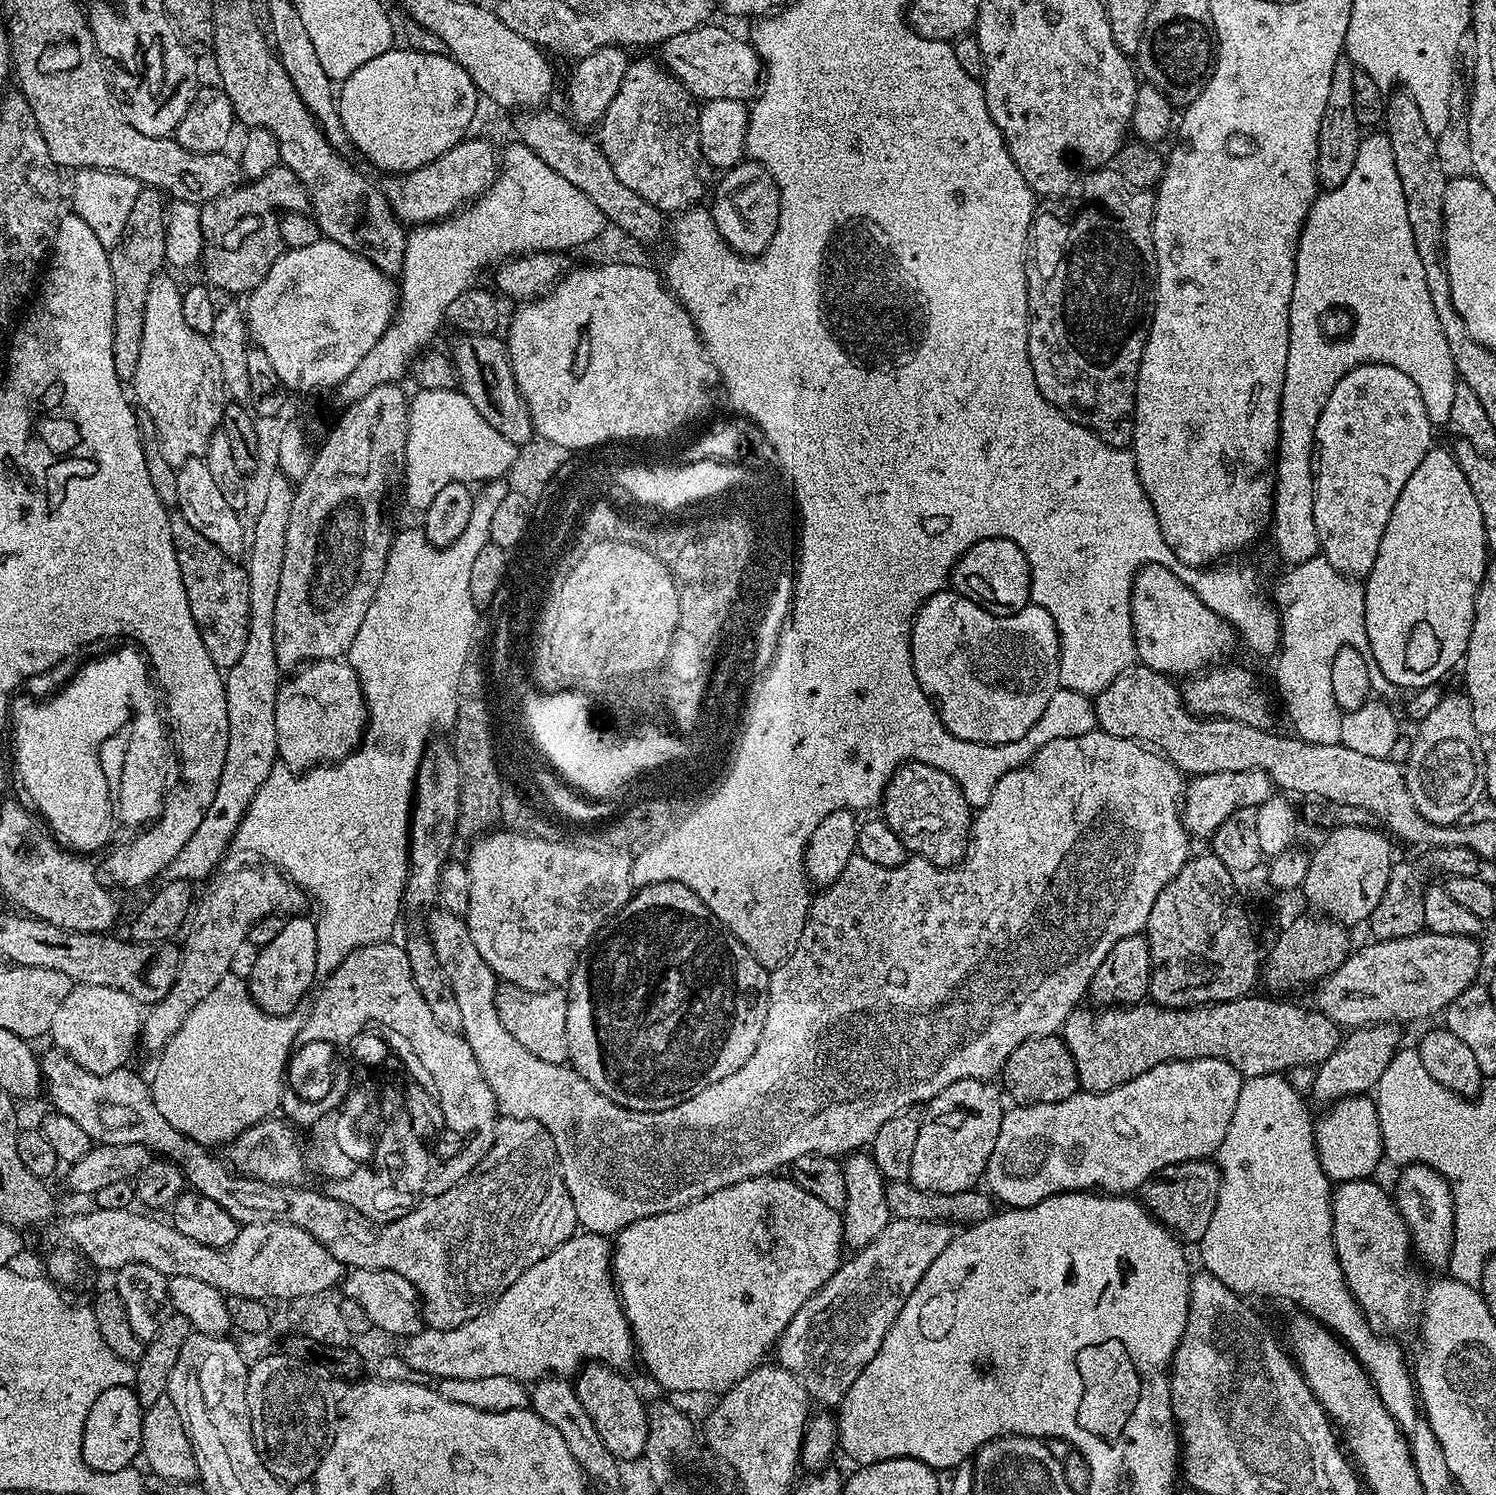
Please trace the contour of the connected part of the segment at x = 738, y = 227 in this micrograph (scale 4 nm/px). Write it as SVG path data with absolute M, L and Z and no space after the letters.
M751 158L741 159L739 164L727 169L716 184L710 211L714 226L729 248L740 256L761 256L774 238L780 213L780 187L760 164Z

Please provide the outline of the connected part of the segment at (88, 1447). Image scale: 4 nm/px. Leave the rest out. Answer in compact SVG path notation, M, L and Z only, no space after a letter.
M110 1386L94 1398L82 1430L82 1458L96 1472L117 1472L129 1467L142 1452L142 1422L145 1407L132 1386Z

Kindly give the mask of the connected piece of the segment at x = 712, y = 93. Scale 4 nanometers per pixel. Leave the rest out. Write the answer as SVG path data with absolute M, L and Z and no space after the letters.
M705 22L690 30L688 43L688 93L697 101L738 100L748 102L755 97L762 83L760 55L747 39L739 40L713 22Z

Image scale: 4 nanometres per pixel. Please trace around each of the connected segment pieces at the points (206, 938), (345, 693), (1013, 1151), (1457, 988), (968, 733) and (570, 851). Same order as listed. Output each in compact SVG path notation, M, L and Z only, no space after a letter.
M271 866L260 867L264 868L240 868L237 872L232 872L229 876L222 877L205 894L204 901L200 905L198 905L199 903L195 905L194 911L190 916L190 923L186 928L188 937L185 938L184 944L182 943L180 969L177 970L177 977L174 978L169 993L161 1001L147 1009L147 1031L149 1028L152 1032L171 1034L178 1030L178 1026L182 1026L182 1022L186 1020L186 1014L190 1014L190 1010L194 1010L194 1006L198 1006L198 1002L202 1002L202 998L206 998L206 994L210 994L210 990L214 990L214 986L218 986L222 976L233 971L232 959L235 958L236 951L240 947L245 947L250 926L254 926L254 922L258 922L258 918L266 918L273 914L300 914L307 909L304 907L310 904L310 900L304 889L299 888L296 883L289 880L281 871Z
M340 658L313 660L293 676L293 680L285 679L276 689L274 730L278 730L279 763L301 773L325 762L348 758L364 739L366 727L364 695L354 670Z
M1202 1058L1201 1060L1171 1060L1169 1064L1154 1066L1154 1070L1146 1070L1138 1078L1126 1082L1109 1092L1085 1092L1077 1091L1076 1095L1066 1098L1062 1102L1053 1104L1022 1104L1009 1107L1005 1111L998 1138L994 1142L994 1150L990 1150L988 1165L984 1167L983 1179L988 1180L987 1191L1001 1205L1010 1208L1029 1208L1038 1202L1042 1202L1051 1196L1057 1196L1063 1192L1090 1192L1097 1191L1101 1194L1132 1194L1140 1189L1148 1179L1171 1164L1186 1162L1187 1160L1202 1160L1211 1157L1219 1148L1222 1138L1226 1138L1226 1130L1230 1130L1230 1118L1234 1118L1234 1106L1238 1106L1238 1094L1242 1090L1244 1080L1240 1072L1234 1070L1226 1062L1218 1058Z
M1421 930L1410 938L1377 940L1365 948L1353 951L1335 970L1315 985L1317 1012L1326 1014L1341 1029L1366 1028L1369 1024L1391 1024L1393 1022L1427 1021L1427 1016L1443 1013L1462 990L1477 983L1480 972L1479 939L1470 936L1434 934Z
M941 590L935 592L924 605L917 610L912 622L912 669L928 699L936 706L936 711L940 714L940 721L944 723L944 728L954 734L954 738L965 740L966 742L978 742L979 744L1009 744L1018 742L1042 718L1046 706L1050 706L1050 698L1060 687L1060 635L1054 626L1054 618L1046 614L1042 606L1034 602L1029 602L1022 610L1011 612L1008 616L995 616L992 612L982 610L970 598L958 594L954 590Z
M492 830L481 835L467 849L466 863L470 874L470 902L466 913L466 923L470 930L470 938L474 938L474 946L478 946L478 954L486 958L486 966L490 966L490 970L503 983L522 986L531 992L546 992L549 988L561 987L571 976L580 953L596 939L596 933L603 928L604 923L612 919L618 910L622 910L622 906L626 906L626 902L632 897L634 891L630 878L631 866L628 865L624 856L600 856L598 850L586 850L586 846L579 842L567 844L559 838L543 840L535 844L527 834L519 830Z

